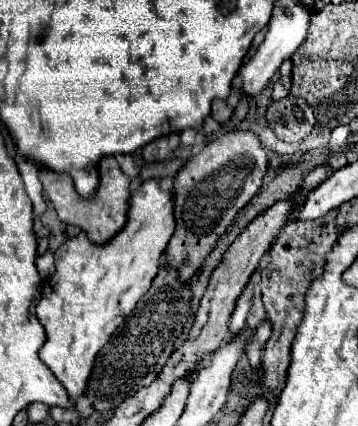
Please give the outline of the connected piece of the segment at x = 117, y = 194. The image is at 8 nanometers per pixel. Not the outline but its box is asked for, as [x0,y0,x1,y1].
[39,157,129,245]

